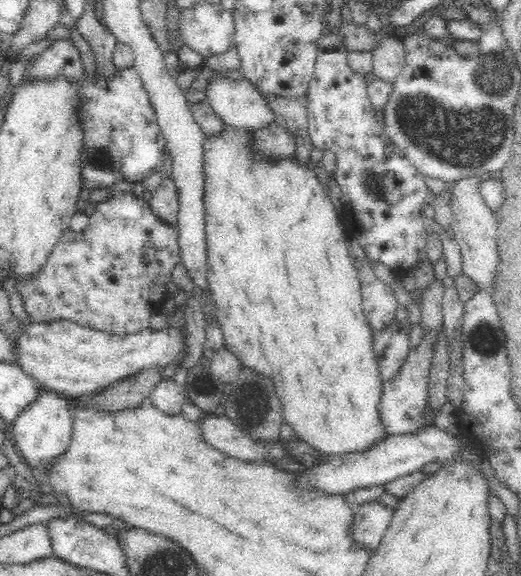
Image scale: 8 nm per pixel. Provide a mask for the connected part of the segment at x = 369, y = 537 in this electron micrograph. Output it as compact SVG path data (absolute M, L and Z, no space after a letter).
M370 501L353 507L348 536L367 551L376 550L392 519L391 503Z

